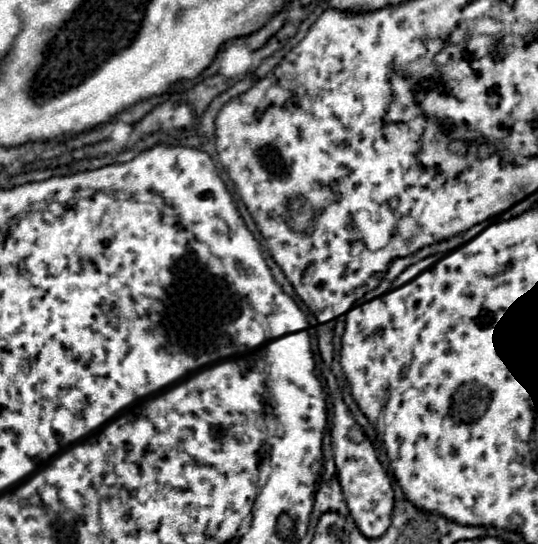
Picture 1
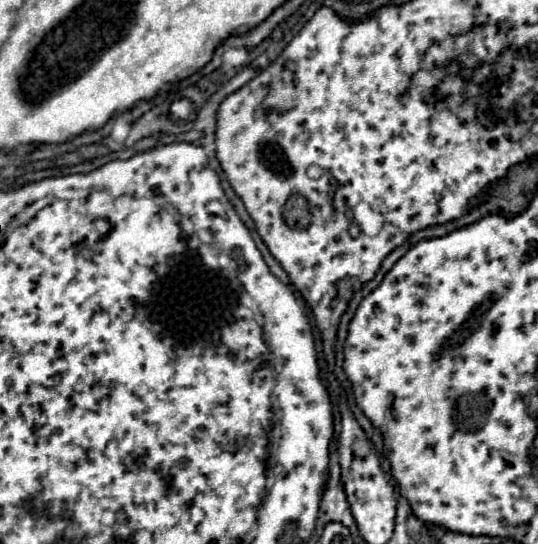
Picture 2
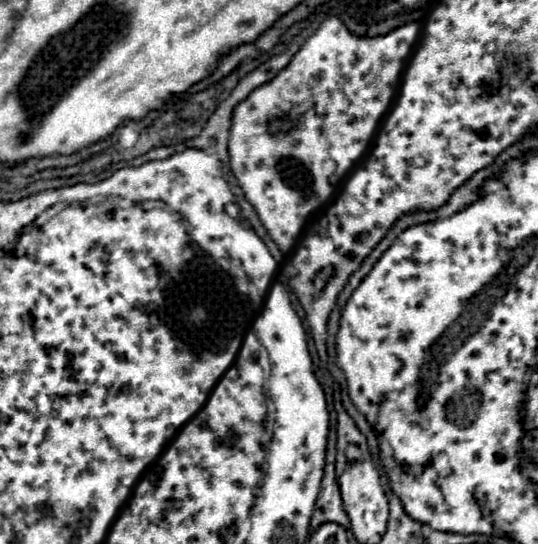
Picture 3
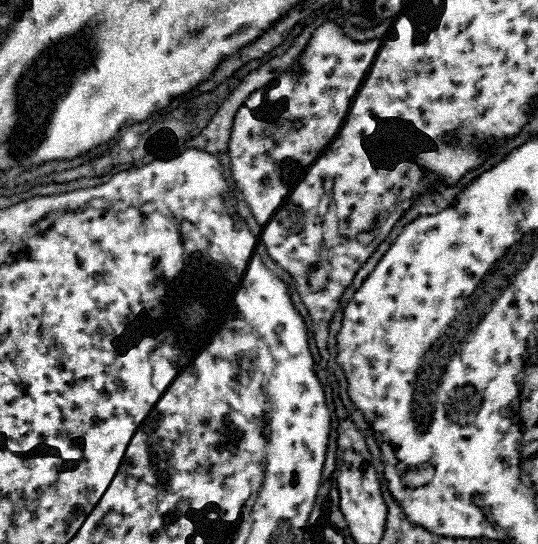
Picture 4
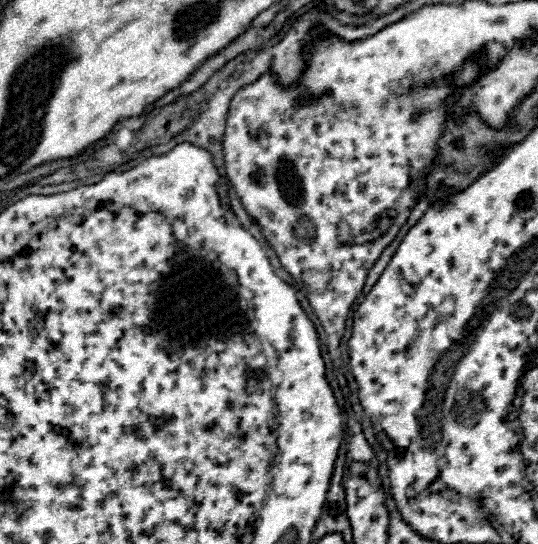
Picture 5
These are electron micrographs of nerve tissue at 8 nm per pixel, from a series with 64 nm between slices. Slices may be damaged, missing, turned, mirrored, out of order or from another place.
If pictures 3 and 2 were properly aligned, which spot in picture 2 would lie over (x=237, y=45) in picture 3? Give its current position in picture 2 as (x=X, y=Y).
(x=229, y=40)

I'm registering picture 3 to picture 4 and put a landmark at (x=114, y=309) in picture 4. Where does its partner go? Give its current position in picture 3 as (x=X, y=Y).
(x=116, y=310)

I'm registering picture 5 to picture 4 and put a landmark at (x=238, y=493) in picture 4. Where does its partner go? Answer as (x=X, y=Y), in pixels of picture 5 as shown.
(x=244, y=497)

